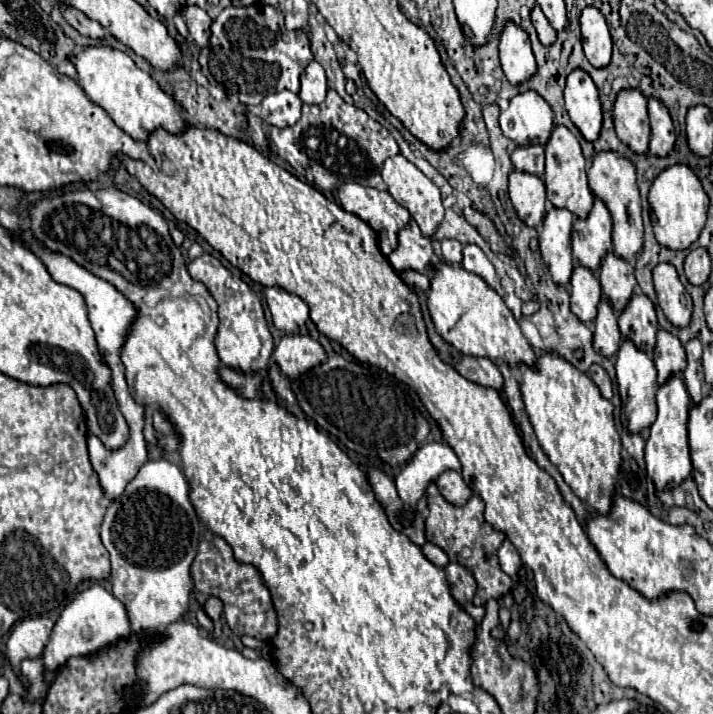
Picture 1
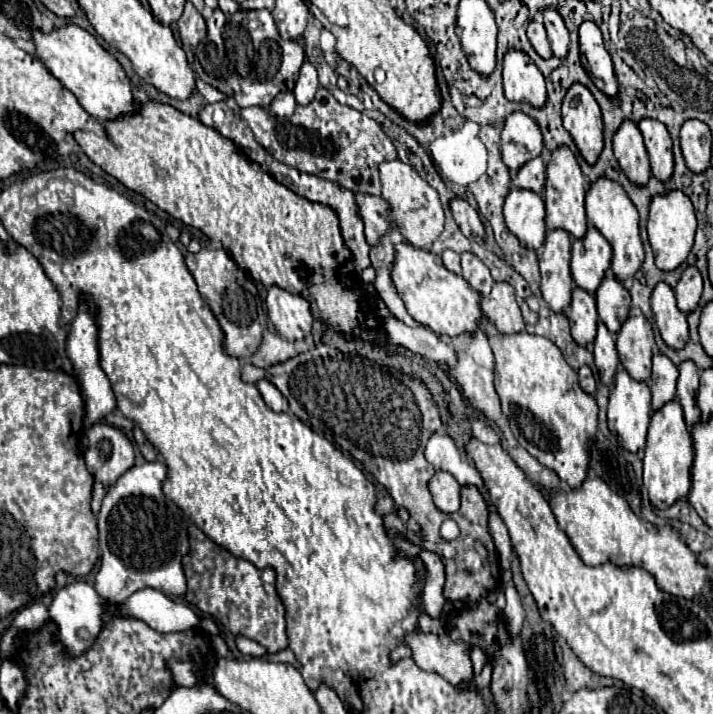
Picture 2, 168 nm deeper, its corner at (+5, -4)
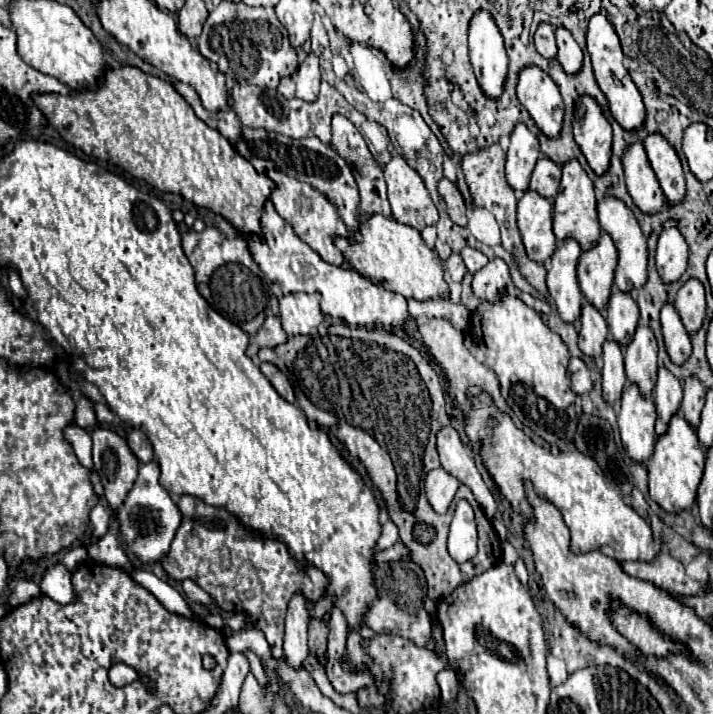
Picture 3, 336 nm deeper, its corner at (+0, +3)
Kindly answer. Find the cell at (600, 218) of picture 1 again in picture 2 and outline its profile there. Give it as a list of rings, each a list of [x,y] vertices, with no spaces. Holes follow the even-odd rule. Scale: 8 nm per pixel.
[[[589,227],[583,239],[573,241],[571,277],[577,287],[595,293],[609,265],[611,265],[611,245],[595,227]]]

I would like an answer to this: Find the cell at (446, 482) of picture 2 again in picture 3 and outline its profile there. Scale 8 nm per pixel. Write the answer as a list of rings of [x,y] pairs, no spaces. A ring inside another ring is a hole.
[[[444,468],[430,470],[426,476],[426,496],[428,496],[430,506],[438,514],[444,514],[456,494],[458,486],[460,486],[460,482],[454,476],[450,476]]]

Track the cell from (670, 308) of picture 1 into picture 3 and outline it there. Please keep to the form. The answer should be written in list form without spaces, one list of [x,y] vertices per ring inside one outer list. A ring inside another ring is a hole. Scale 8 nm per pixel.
[[[666,304],[662,308],[660,320],[662,320],[662,334],[664,334],[664,342],[666,342],[666,352],[676,366],[682,366],[692,352],[690,336],[686,334],[682,320],[672,304]]]

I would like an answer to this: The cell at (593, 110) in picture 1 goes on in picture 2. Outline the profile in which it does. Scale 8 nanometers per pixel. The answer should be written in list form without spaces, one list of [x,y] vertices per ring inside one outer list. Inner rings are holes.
[[[571,85],[563,99],[563,125],[571,133],[577,149],[593,165],[603,149],[601,109],[585,85]]]

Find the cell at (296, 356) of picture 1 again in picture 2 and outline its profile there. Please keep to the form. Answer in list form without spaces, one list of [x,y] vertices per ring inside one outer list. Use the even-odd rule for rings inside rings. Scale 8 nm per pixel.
[[[265,331],[263,335],[263,343],[261,347],[257,349],[257,353],[251,357],[251,363],[255,367],[261,367],[261,369],[267,369],[267,365],[277,365],[279,361],[287,361],[291,357],[295,357],[295,347],[293,343],[281,339],[277,333],[271,333],[271,331]]]

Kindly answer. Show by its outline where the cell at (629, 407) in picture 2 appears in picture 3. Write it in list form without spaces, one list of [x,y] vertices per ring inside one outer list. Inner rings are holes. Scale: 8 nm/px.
[[[634,384],[626,386],[622,394],[622,410],[618,416],[620,438],[626,454],[634,460],[644,464],[656,444],[656,406],[650,398],[644,398]]]

